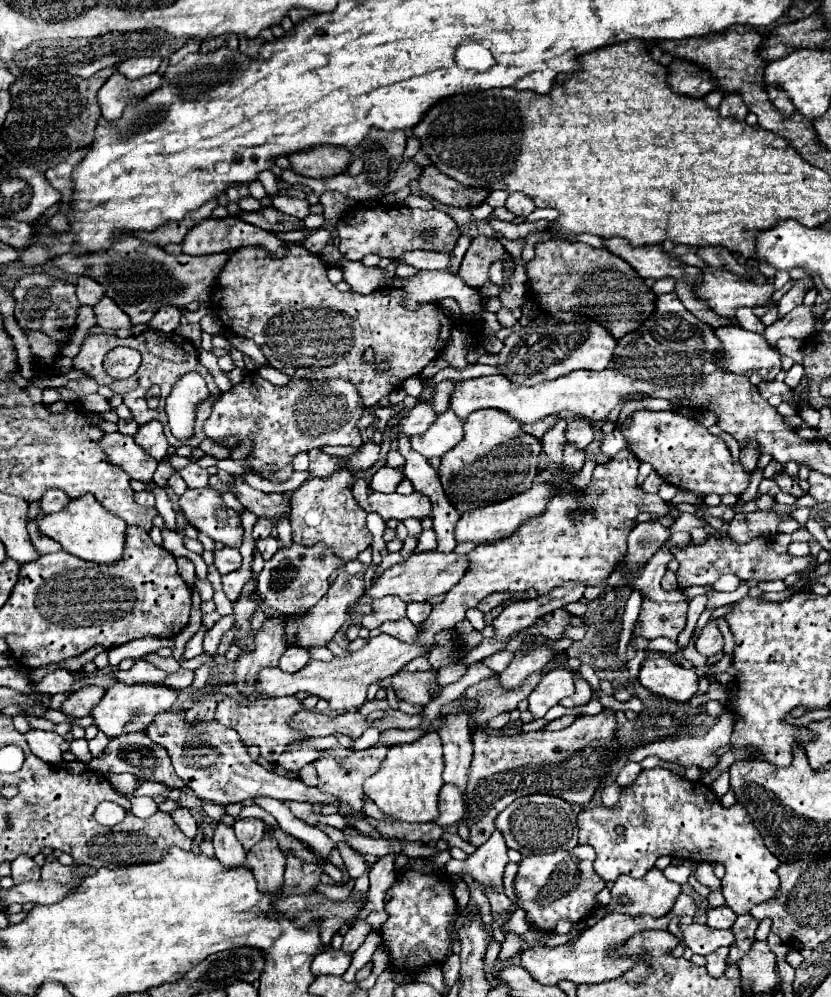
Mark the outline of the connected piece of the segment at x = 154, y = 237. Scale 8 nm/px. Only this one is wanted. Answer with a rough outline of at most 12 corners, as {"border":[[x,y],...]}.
{"border":[[218,200],[190,212],[184,220],[166,222],[152,232],[134,232],[144,242],[180,244],[194,224],[210,218]]}

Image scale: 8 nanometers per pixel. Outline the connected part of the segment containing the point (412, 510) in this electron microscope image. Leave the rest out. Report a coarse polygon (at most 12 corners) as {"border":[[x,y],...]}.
{"border":[[358,478],[352,488],[366,512],[384,520],[432,516],[432,502],[420,492],[366,492]]}

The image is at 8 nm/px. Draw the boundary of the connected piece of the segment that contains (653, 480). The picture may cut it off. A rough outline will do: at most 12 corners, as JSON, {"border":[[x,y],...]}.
{"border":[[652,472],[642,490],[648,494],[656,494],[662,482],[656,472]]}

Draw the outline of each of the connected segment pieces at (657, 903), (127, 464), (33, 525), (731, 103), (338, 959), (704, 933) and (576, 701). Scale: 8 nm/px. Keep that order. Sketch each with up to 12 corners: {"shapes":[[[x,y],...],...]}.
{"shapes":[[[652,868],[644,878],[620,876],[612,912],[660,918],[680,884]],[[120,432],[98,440],[110,464],[148,482],[156,460]],[[38,512],[36,520],[28,524],[30,540],[40,554],[62,550],[56,540],[38,530],[44,516]],[[736,96],[724,98],[720,116],[746,120],[748,108]],[[328,948],[314,956],[310,968],[320,974],[342,976],[352,954]],[[706,924],[680,928],[694,954],[730,946],[734,934]],[[582,676],[576,678],[576,692],[560,704],[566,708],[588,704],[592,688]]]}

